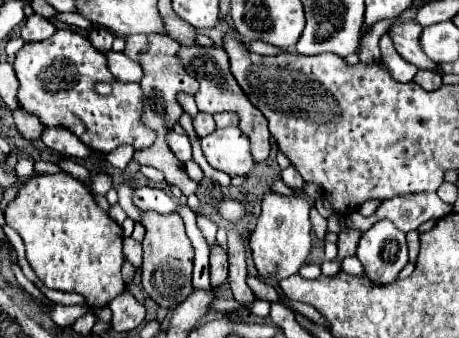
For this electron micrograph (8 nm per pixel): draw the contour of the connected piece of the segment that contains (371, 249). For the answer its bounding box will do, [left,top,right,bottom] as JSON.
[357,219,407,283]

